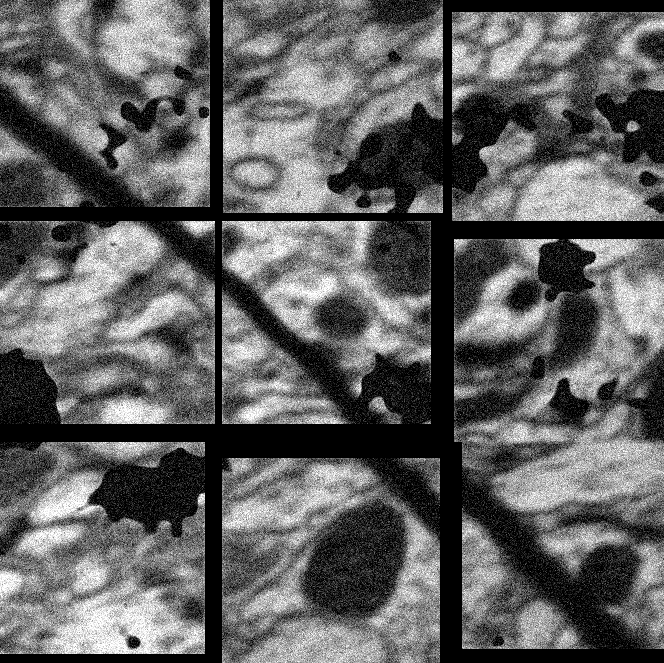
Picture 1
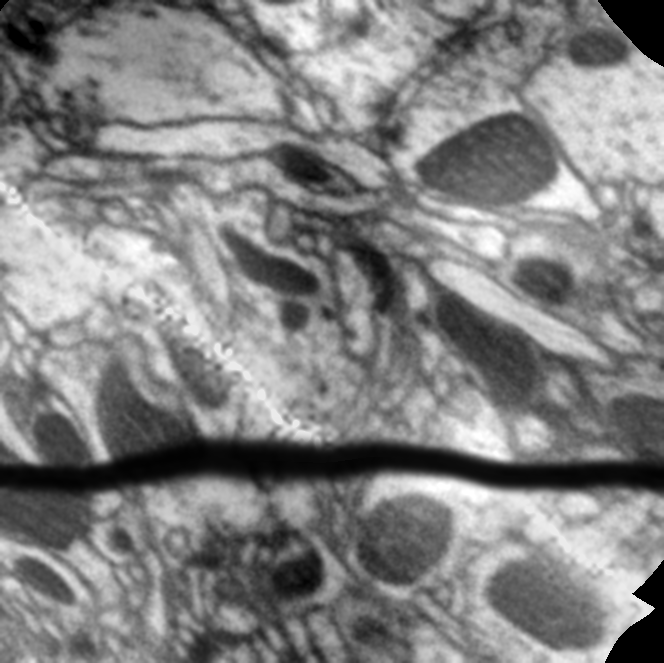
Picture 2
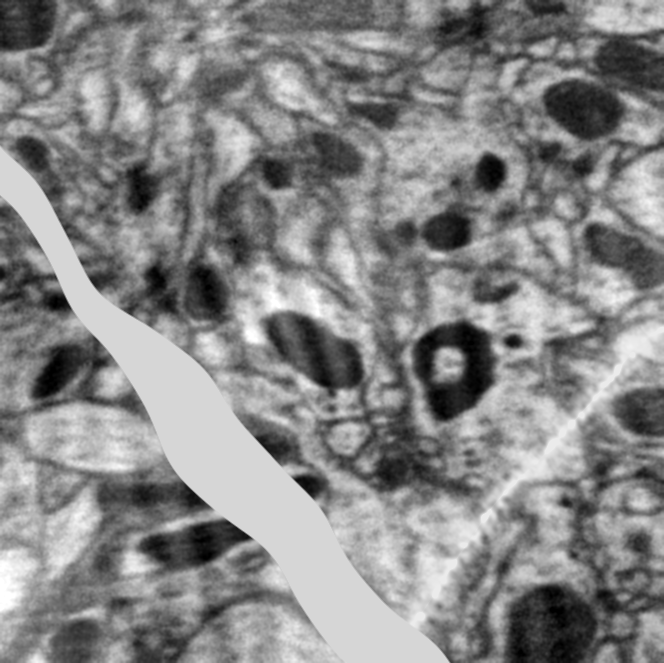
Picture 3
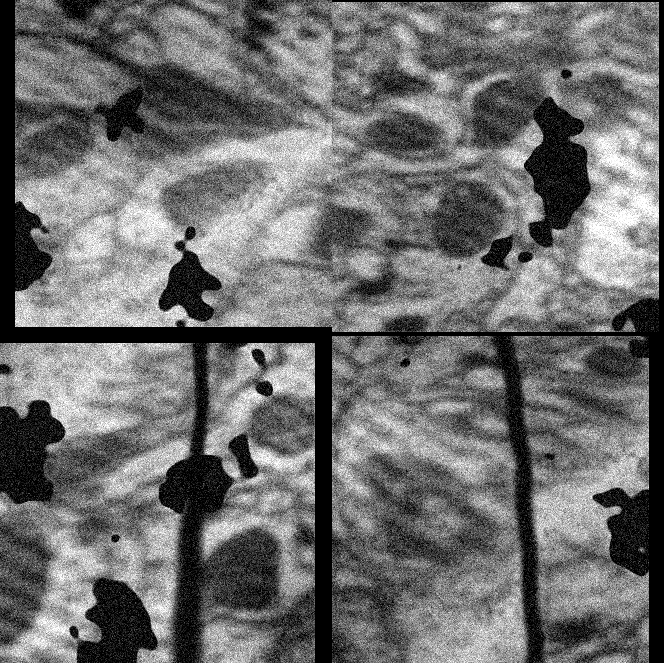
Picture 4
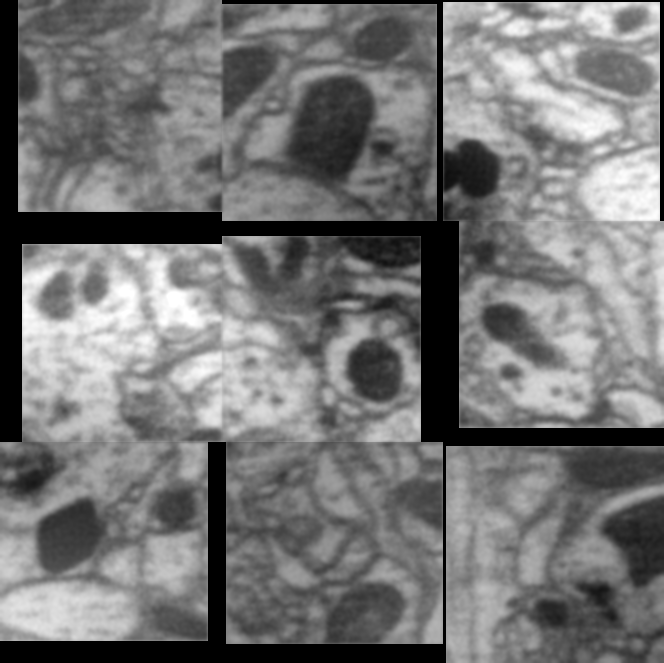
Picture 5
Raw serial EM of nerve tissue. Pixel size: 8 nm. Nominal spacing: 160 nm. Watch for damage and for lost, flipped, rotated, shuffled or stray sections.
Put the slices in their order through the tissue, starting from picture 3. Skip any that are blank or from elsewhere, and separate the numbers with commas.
3, 5, 4, 2, 1

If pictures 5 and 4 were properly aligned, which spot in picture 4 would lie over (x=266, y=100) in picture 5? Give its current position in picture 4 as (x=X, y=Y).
(x=310, y=192)

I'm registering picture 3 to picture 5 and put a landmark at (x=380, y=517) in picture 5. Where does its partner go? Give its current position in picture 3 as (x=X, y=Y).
(x=150, y=93)

